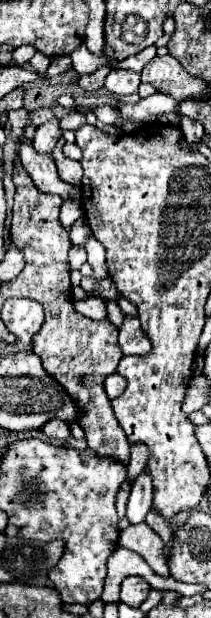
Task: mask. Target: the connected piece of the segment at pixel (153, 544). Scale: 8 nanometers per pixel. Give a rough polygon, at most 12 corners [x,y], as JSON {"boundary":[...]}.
{"boundary":[[148,524],[120,532],[120,546],[138,552],[148,566],[170,576],[162,540]]}

